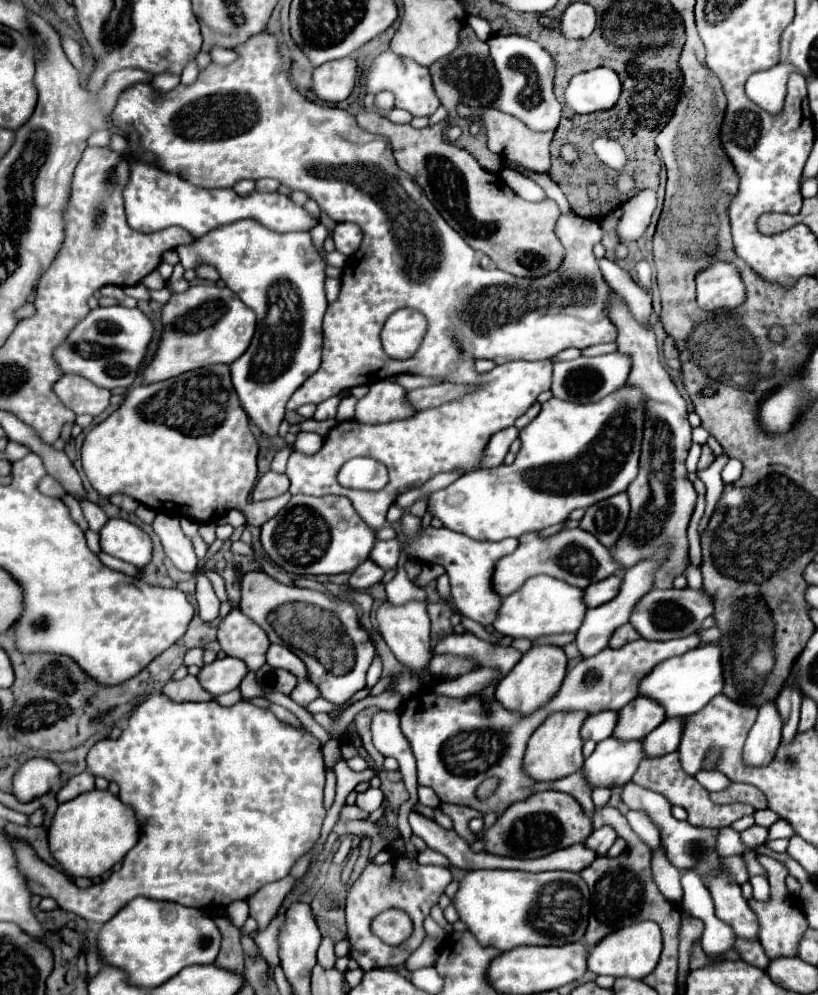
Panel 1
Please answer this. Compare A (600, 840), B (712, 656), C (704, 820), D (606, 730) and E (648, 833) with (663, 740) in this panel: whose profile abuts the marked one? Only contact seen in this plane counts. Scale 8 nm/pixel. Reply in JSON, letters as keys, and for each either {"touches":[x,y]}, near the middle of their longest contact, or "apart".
{"A":"apart","B":{"touches":[676,716]},"C":{"touches":[662,754]},"D":"apart","E":"apart"}

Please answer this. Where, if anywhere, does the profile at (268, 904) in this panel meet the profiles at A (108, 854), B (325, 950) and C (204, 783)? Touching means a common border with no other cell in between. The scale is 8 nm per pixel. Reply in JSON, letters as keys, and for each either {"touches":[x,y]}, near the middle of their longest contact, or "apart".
{"A":"apart","B":"apart","C":{"touches":[266,884]}}

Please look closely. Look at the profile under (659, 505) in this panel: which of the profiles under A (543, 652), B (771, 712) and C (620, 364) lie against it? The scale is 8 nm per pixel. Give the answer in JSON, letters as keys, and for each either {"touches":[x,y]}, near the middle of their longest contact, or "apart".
{"A":"apart","B":"apart","C":{"touches":[630,363]}}

